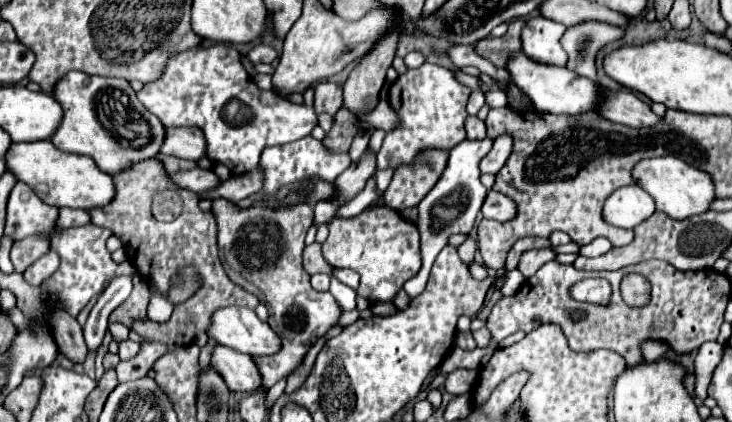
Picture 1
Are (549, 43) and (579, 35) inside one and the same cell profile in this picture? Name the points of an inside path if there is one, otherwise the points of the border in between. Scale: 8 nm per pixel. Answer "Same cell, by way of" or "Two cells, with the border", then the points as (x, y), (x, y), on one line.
Two cells, with the border (566, 67), (568, 59), (567, 52), (563, 49), (560, 40), (563, 36), (563, 33), (567, 30), (567, 27)

